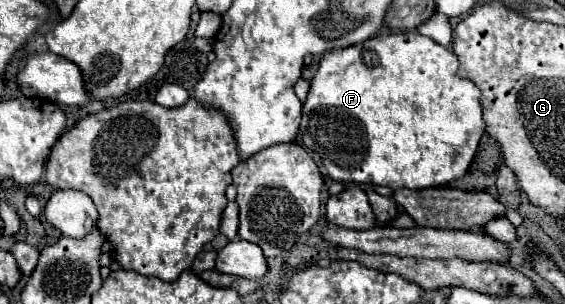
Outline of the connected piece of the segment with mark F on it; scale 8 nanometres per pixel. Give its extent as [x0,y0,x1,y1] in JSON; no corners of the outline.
[301,30,485,190]

